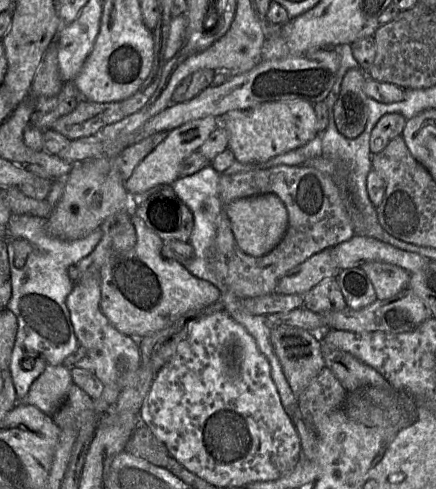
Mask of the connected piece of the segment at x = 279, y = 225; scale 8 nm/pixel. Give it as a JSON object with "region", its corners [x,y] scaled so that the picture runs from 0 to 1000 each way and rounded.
{"region":[[[631,397],[544,407],[516,423],[516,434],[548,507],[580,526],[606,524],[624,513],[642,497],[661,464],[658,427]]]}

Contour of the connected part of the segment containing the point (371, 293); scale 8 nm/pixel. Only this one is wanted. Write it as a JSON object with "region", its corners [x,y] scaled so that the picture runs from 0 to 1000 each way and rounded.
{"region":[[[828,546],[778,554],[771,575],[798,630],[823,634],[865,613],[858,585]]]}

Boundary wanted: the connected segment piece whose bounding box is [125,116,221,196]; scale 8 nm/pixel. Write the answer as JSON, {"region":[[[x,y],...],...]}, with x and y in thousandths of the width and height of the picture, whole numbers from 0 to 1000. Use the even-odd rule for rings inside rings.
{"region":[[[475,237],[433,247],[394,264],[383,280],[317,335],[300,362],[287,372],[287,387],[296,399],[328,395],[362,378],[394,378],[413,364],[413,342],[420,329],[443,311],[454,309],[479,276],[505,254],[505,243]],[[447,266],[450,272],[445,272]]]}

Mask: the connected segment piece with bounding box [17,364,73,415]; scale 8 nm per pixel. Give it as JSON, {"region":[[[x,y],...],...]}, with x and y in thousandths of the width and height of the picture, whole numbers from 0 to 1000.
{"region":[[[133,744],[106,757],[71,785],[44,826],[76,828],[108,849],[124,847],[147,824],[167,785],[163,755]]]}

